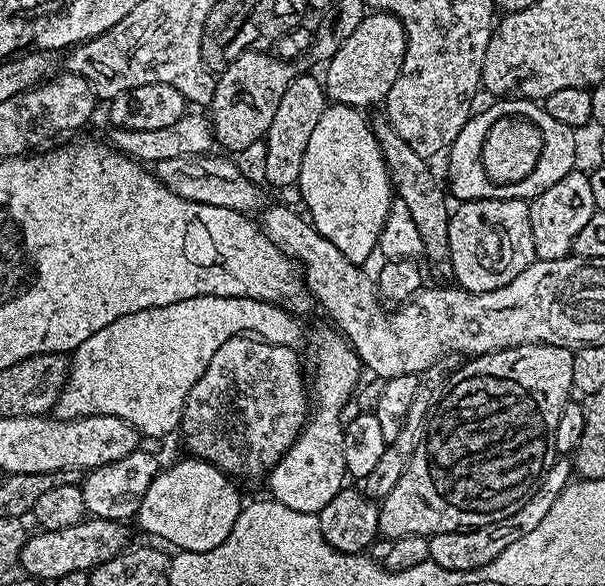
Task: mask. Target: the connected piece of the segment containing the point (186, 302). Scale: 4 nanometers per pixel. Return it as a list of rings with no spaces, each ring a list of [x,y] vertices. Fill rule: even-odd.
[[[193,297],[192,299],[184,299],[180,303],[168,303],[168,307],[152,307],[144,311],[136,311],[132,315],[124,315],[120,319],[116,319],[116,323],[108,323],[108,327],[102,328],[101,331],[96,331],[96,335],[92,335],[92,339],[84,339],[84,343],[80,343],[80,347],[74,350],[68,361],[66,386],[62,388],[62,393],[54,405],[52,410],[53,416],[60,421],[70,421],[74,417],[116,415],[120,419],[127,421],[129,425],[134,426],[143,438],[163,439],[162,437],[168,436],[170,432],[175,432],[179,428],[188,393],[192,387],[196,387],[196,383],[201,375],[204,374],[208,363],[211,362],[212,355],[216,355],[216,351],[220,351],[220,347],[224,347],[224,343],[228,343],[228,339],[239,335],[253,335],[273,345],[294,347],[297,346],[296,343],[301,337],[303,340],[304,329],[302,333],[301,327],[293,320],[297,321],[281,305],[273,305],[267,301],[257,301],[256,299],[244,299],[243,297]]]

